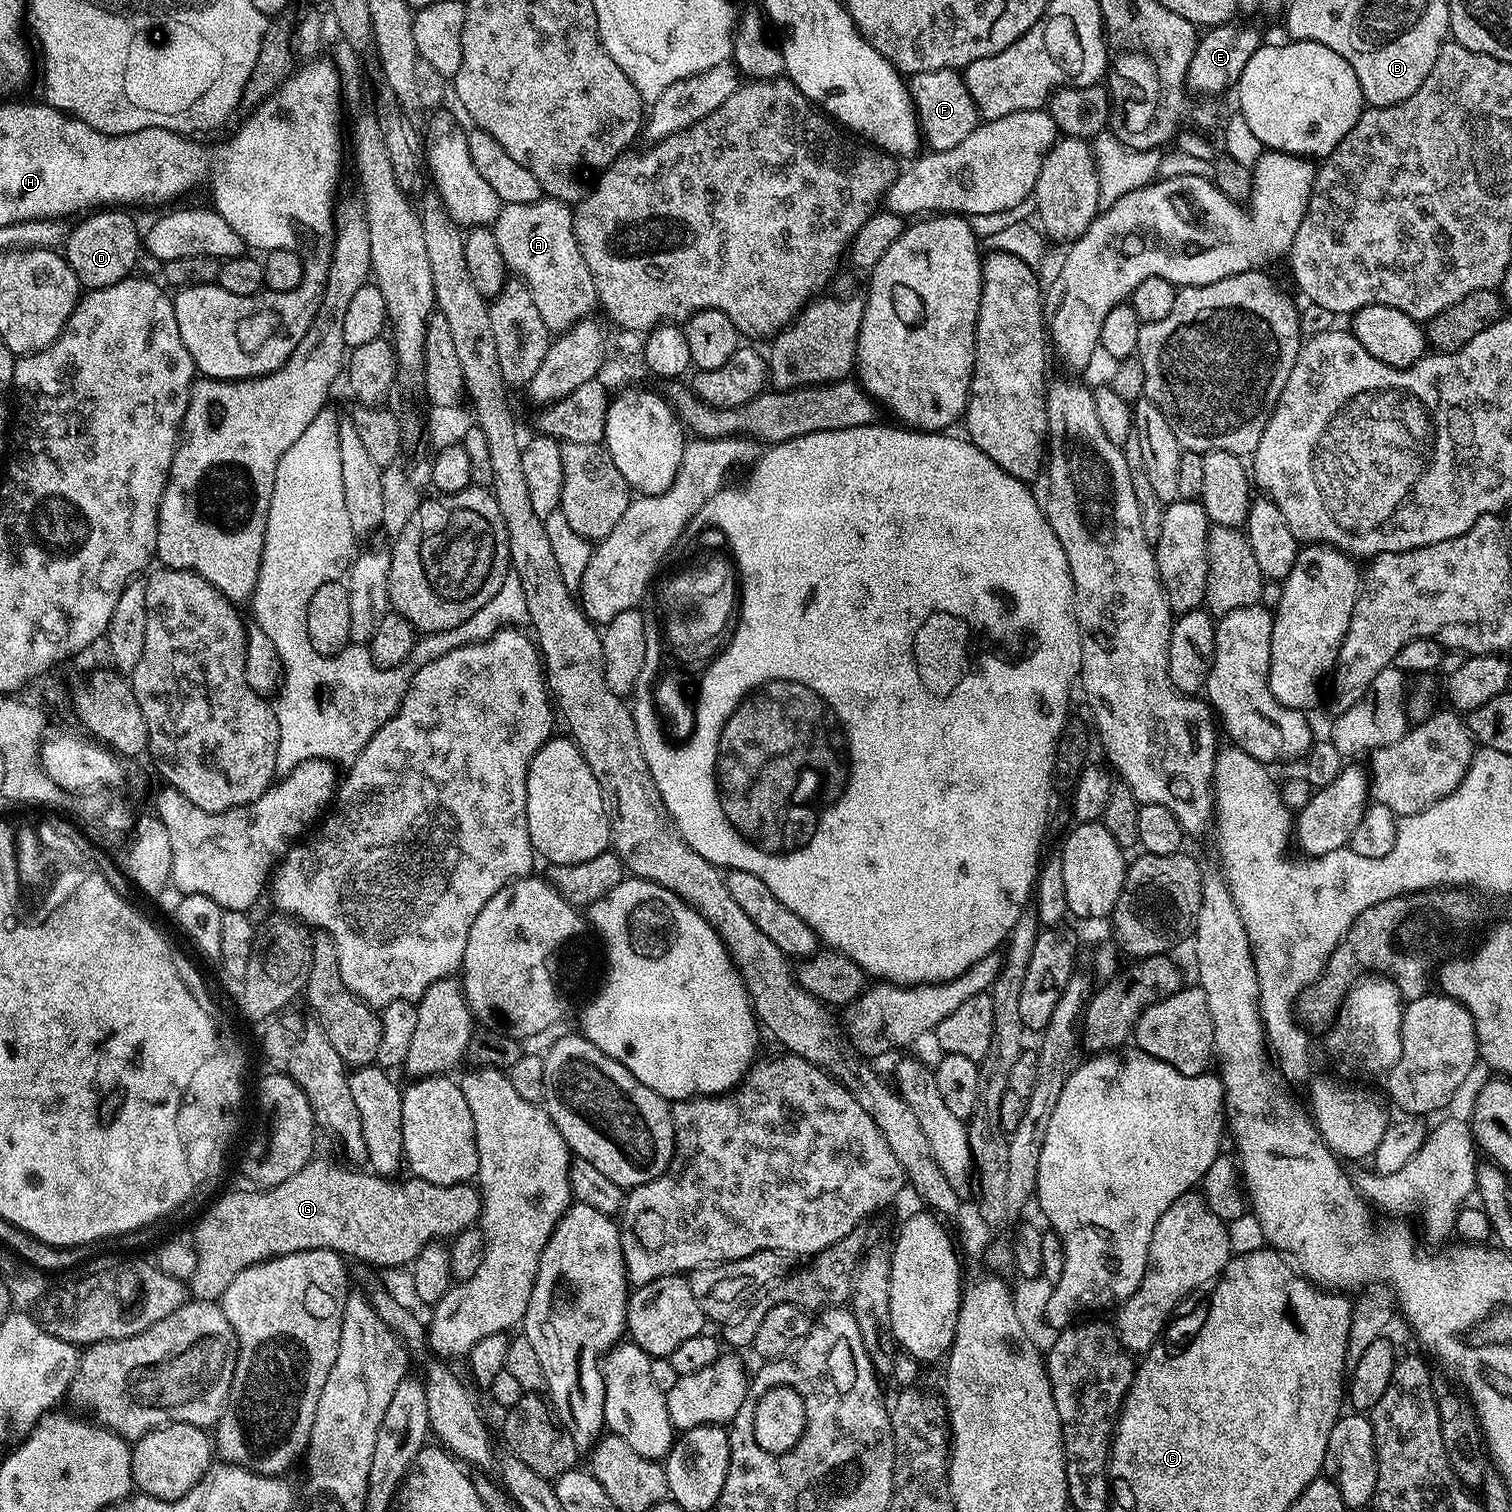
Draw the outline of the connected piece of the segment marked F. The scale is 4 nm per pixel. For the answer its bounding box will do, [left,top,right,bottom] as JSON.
[910,69,982,152]

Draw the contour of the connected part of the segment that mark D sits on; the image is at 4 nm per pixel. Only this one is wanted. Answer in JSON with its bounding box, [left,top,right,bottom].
[62,210,142,289]

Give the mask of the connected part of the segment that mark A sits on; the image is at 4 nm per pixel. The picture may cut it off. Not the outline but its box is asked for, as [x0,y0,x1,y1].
[494,198,597,334]

